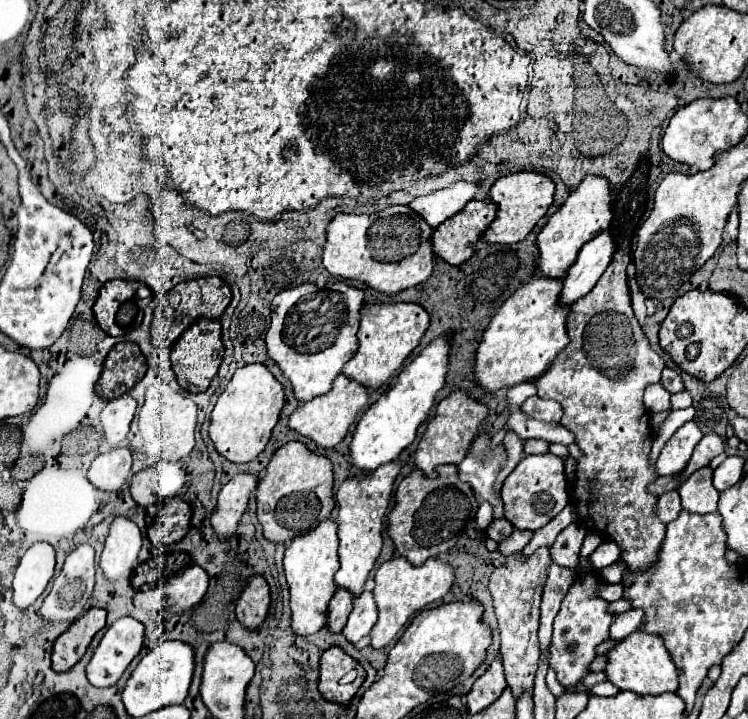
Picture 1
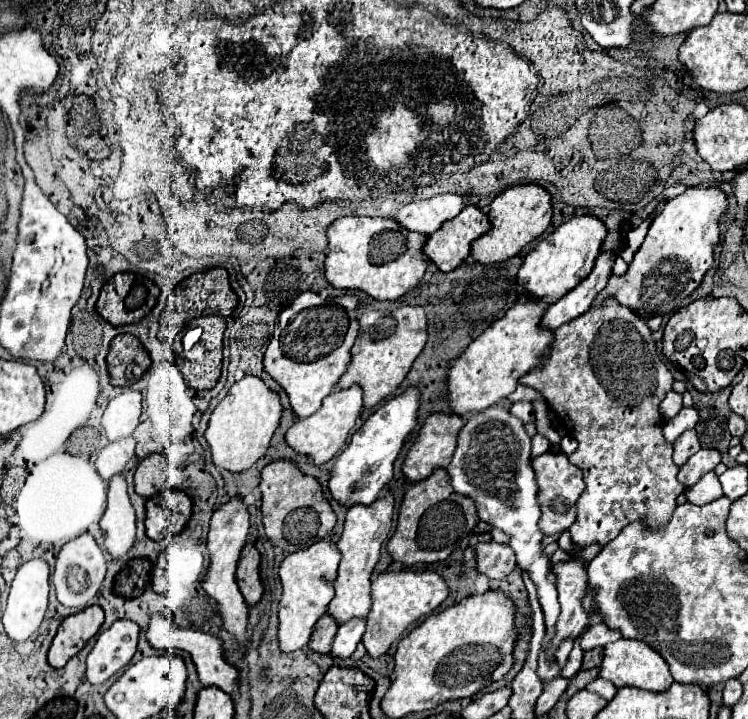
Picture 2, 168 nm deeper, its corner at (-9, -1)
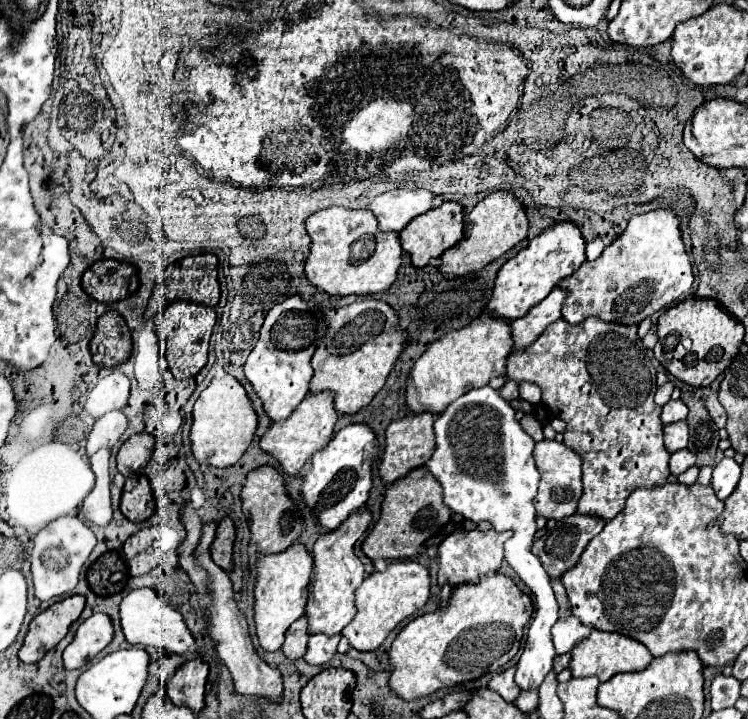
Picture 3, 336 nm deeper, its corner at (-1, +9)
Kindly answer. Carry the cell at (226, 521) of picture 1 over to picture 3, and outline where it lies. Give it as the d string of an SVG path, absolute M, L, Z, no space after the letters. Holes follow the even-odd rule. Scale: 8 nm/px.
M207 522L203 524L203 536L201 542L195 548L195 564L199 564L211 584L207 584L207 590L211 592L211 608L207 608L207 630L209 630L209 638L215 642L217 654L223 660L223 664L229 668L233 682L235 682L235 690L239 694L259 694L259 696L269 696L271 700L279 702L281 692L283 692L283 682L281 682L281 674L279 670L271 668L255 650L253 640L249 636L249 628L247 628L247 620L243 616L243 612L237 608L235 602L235 592L233 592L233 582L229 578L229 574L219 568L213 560L211 560L211 544L215 540L215 528L219 526L219 522Z

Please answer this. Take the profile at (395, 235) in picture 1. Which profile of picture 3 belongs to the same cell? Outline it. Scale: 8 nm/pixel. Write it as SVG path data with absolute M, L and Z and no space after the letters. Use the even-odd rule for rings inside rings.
M325 208L307 218L305 224L311 236L311 252L305 260L305 274L313 286L319 286L327 294L347 296L347 294L375 294L385 292L397 278L397 270L401 266L401 242L399 232L381 232L379 220L371 210L347 210L347 208Z

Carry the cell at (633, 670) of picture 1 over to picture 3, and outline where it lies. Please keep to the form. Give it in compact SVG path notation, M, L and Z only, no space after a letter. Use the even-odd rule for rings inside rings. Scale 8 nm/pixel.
M593 630L589 634L589 638L581 640L573 650L571 650L571 672L577 678L585 678L585 676L597 676L601 682L607 682L611 676L619 674L619 672L637 672L641 668L647 668L647 664L651 664L653 656L651 652L647 652L647 648L643 644L639 644L637 640L631 640L629 636L623 634L615 634L615 632L603 632L603 630Z

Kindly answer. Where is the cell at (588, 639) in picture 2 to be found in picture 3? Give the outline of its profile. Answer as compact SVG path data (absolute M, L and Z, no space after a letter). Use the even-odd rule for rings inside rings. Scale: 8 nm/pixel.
M575 616L567 620L557 620L553 626L553 644L557 654L565 654L573 650L573 644L579 644L583 638L587 638L593 630L585 624L581 624Z

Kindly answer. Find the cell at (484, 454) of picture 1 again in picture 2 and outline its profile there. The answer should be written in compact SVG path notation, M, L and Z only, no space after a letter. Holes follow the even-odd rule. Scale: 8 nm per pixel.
M489 406L475 416L471 416L465 426L457 434L457 446L447 466L451 486L457 494L469 496L475 502L475 510L481 522L491 528L503 530L509 536L509 548L515 552L517 568L525 572L537 588L539 604L545 616L545 636L539 652L537 676L543 684L555 680L559 676L559 664L555 658L547 654L549 642L555 638L555 624L559 618L559 602L557 590L547 580L549 574L549 558L543 552L541 540L543 532L537 522L541 516L541 506L537 500L537 480L535 470L531 466L531 438L527 436L523 422L515 418L507 408Z

